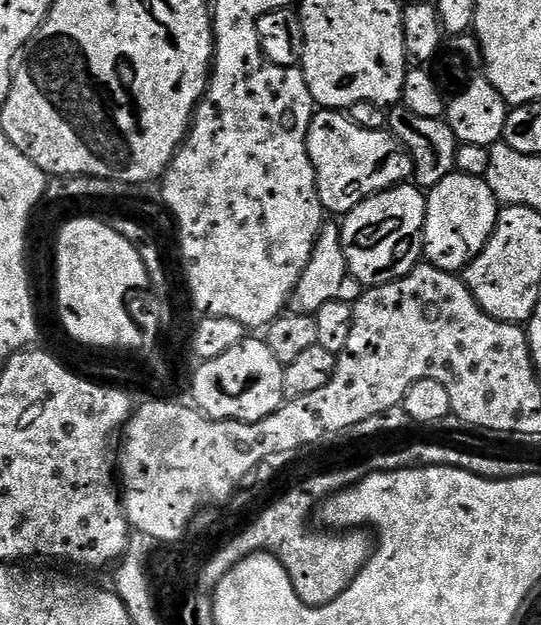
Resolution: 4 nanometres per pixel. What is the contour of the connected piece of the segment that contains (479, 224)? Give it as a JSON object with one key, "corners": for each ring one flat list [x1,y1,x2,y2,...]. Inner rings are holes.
{"corners":[[456,172,448,174,428,191,425,200,425,231,421,237,423,258,440,270,464,271,483,252,497,223,499,203,484,178]]}

